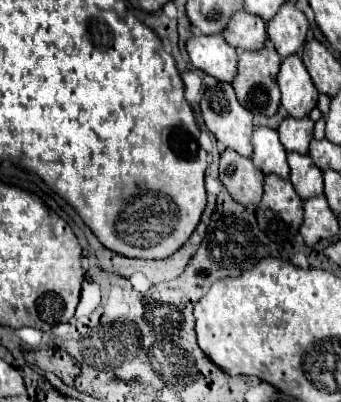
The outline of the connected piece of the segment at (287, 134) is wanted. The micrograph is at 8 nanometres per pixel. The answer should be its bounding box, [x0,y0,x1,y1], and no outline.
[278,116,314,152]

